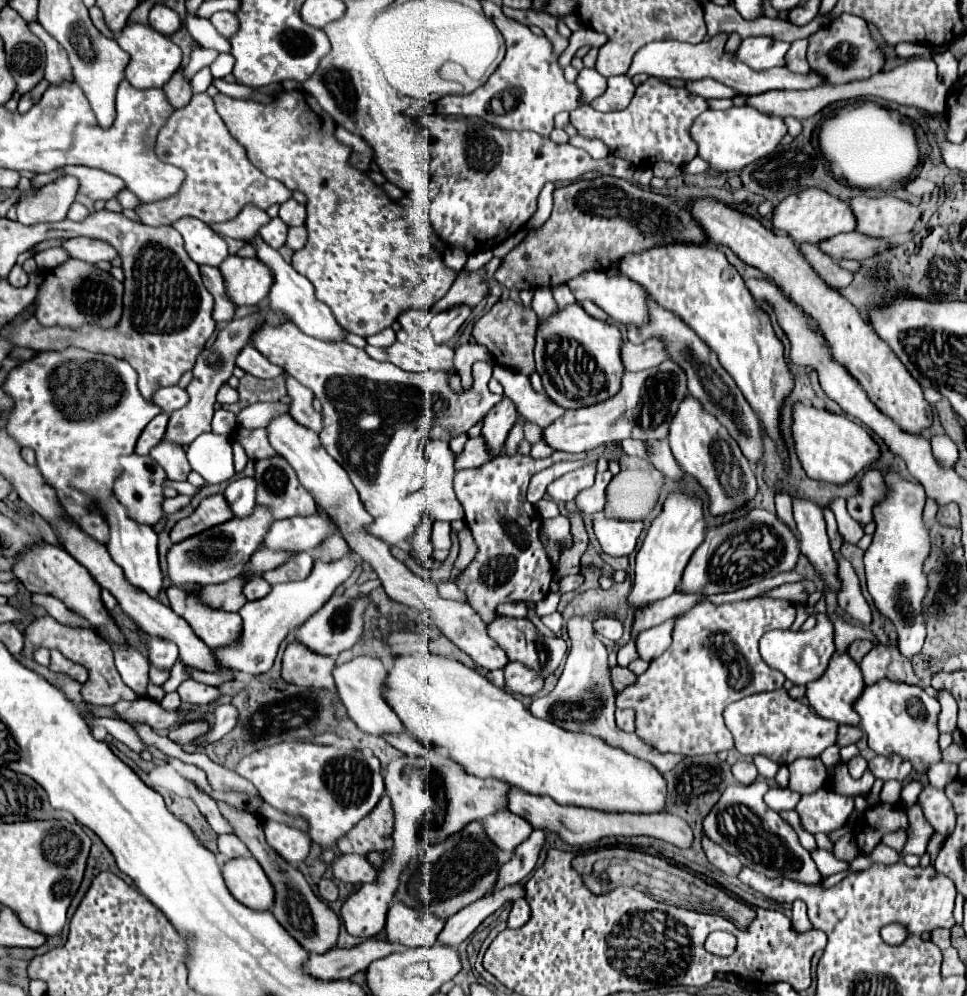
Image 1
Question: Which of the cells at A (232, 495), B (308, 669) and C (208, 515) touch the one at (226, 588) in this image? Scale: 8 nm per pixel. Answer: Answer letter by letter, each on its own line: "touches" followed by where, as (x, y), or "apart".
A: apart
B: apart
C: apart

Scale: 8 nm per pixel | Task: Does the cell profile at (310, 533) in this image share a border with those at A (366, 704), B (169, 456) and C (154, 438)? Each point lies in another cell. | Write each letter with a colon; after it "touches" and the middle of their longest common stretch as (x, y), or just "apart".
A: apart
B: apart
C: apart

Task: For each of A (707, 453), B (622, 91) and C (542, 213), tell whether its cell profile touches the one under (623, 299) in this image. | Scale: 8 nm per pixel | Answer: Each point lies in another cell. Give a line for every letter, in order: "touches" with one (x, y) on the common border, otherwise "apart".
A: apart
B: apart
C: apart

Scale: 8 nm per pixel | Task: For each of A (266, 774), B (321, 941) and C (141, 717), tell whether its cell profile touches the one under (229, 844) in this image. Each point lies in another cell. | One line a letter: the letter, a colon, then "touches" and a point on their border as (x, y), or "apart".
A: apart
B: touches (244, 844)
C: apart

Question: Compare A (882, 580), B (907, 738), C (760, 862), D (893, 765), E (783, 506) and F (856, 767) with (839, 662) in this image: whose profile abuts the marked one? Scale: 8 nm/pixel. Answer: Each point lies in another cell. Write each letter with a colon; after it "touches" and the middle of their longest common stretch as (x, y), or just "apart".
A: apart
B: touches (854, 702)
C: apart
D: apart
E: apart
F: apart

